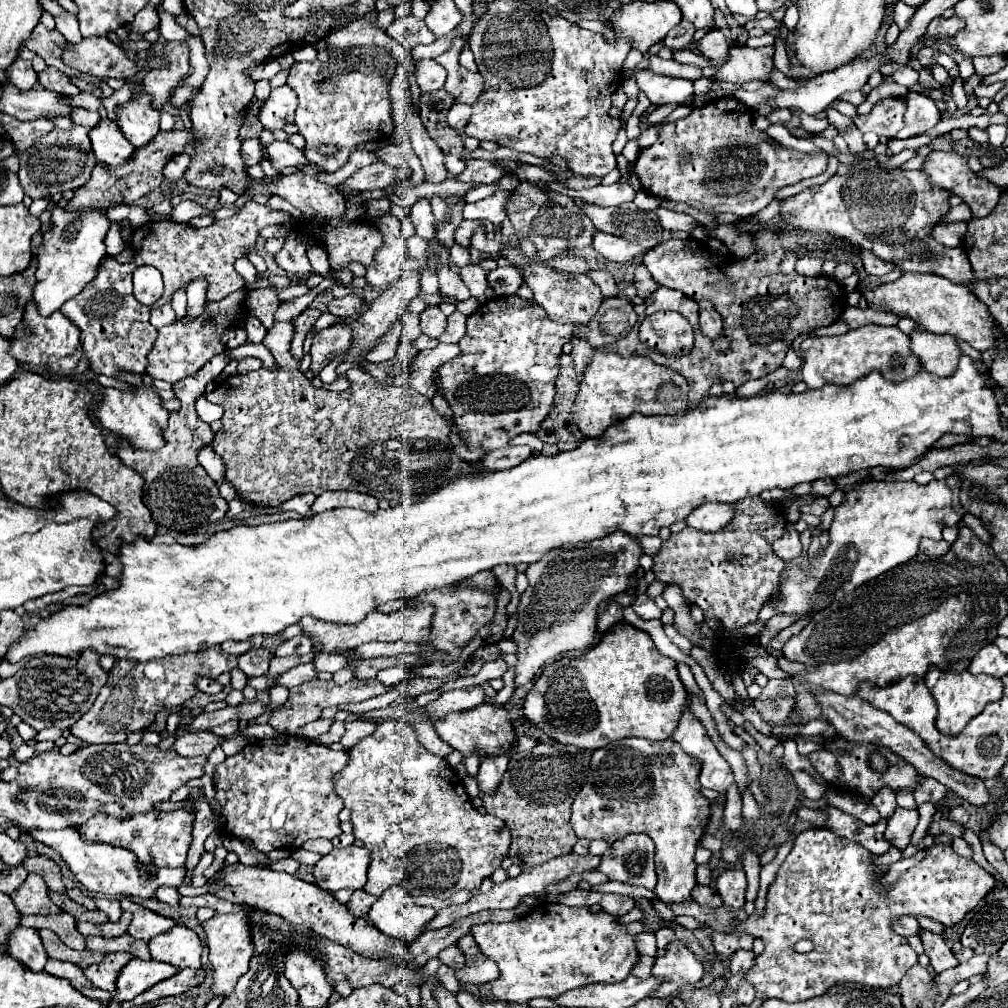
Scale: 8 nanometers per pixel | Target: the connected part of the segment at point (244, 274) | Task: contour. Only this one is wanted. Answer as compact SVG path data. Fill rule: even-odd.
M246 257L236 260L234 268L239 272L239 276L245 280L245 286L253 286L253 284L259 282L259 276L257 276L255 266Z

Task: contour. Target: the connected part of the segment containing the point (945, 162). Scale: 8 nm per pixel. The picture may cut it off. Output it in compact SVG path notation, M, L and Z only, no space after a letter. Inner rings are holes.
M929 152L921 170L927 174L931 186L955 192L971 208L973 218L985 218L997 204L1001 190L989 182L981 182L981 178L973 178L965 158L955 152Z

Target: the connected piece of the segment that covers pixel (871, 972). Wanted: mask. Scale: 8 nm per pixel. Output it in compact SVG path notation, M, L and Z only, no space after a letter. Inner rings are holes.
M809 828L795 838L793 850L781 864L775 882L769 886L767 906L763 914L749 916L745 922L738 922L724 907L711 912L709 908L703 908L697 902L675 906L673 912L693 916L713 926L715 930L723 930L724 933L729 933L731 927L734 927L737 932L747 932L761 938L765 942L765 952L755 958L755 966L745 978L755 986L755 990L765 994L765 998L801 1002L807 998L823 996L831 986L847 984L847 982L863 984L871 988L889 988L899 984L905 972L917 964L917 954L909 946L907 938L891 930L893 918L905 914L915 918L927 916L941 922L943 926L955 926L995 886L995 878L987 870L983 870L977 862L955 854L949 840L951 840L949 836L939 836L935 844L927 849L925 860L909 868L895 884L881 886L879 884L881 878L875 876L875 868L877 868L873 862L877 858L875 854L871 854L853 840L847 842L847 838L833 834L829 828ZM803 938L811 940L815 948L807 954L793 952L793 944Z

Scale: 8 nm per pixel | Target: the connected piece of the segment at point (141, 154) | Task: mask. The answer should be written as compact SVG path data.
M167 130L167 132L159 132L157 138L153 138L153 142L149 142L149 146L143 146L137 150L137 158L133 158L133 162L127 162L125 166L95 166L91 172L91 178L85 182L85 186L75 190L75 196L69 200L69 204L65 206L67 210L85 210L85 208L95 208L95 206L111 206L111 204L121 204L121 202L135 202L137 198L153 192L155 188L161 186L163 182L163 168L165 164L185 152L185 148L189 144L195 142L195 136L191 130Z

